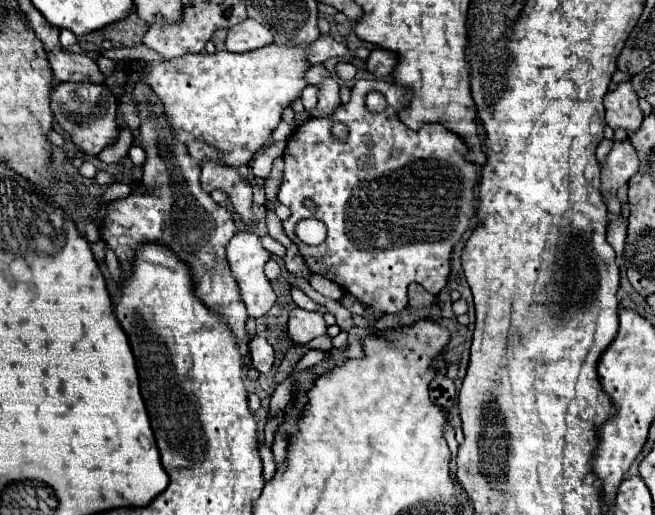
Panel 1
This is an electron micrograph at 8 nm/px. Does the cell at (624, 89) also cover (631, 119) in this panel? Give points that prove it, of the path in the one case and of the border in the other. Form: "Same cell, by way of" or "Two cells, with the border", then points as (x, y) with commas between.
Same cell, by way of (628, 109), (634, 115)

